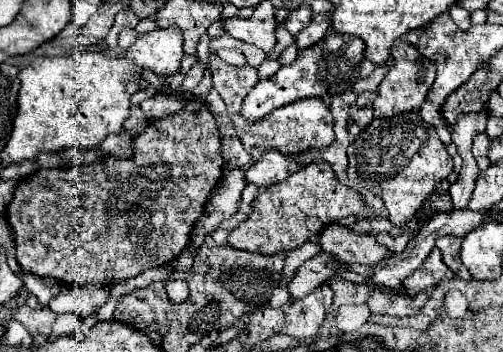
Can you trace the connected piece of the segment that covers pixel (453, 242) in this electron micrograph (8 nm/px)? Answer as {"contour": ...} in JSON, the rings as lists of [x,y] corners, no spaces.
{"contour":[[[440,237],[438,241],[436,241],[436,247],[440,249],[440,253],[442,253],[442,261],[458,275],[458,277],[462,277],[462,279],[472,279],[472,275],[468,273],[468,269],[462,265],[462,261],[460,261],[460,249],[462,245],[462,239],[464,237]]]}

